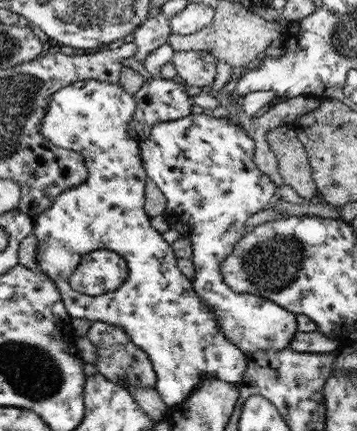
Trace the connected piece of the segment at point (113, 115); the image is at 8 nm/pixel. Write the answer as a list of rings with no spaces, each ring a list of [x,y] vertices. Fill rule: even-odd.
[[[77,81],[52,95],[46,116],[40,123],[40,132],[54,146],[81,155],[87,167],[88,179],[57,195],[55,201],[33,219],[35,224],[31,235],[37,239],[37,269],[56,282],[68,312],[75,319],[89,319],[122,327],[131,341],[149,356],[157,378],[154,389],[165,405],[172,409],[174,405],[189,399],[205,378],[213,376],[231,385],[241,382],[250,357],[226,338],[218,326],[212,307],[198,296],[193,282],[183,275],[178,266],[175,267],[177,259],[173,255],[171,244],[165,243],[163,237],[151,227],[151,219],[144,208],[145,179],[148,174],[142,161],[139,140],[128,129],[135,113],[134,94],[118,83]],[[93,250],[113,250],[122,255],[128,265],[128,278],[115,291],[111,291],[111,296],[92,297],[82,294],[73,289],[70,282],[84,256]]]

